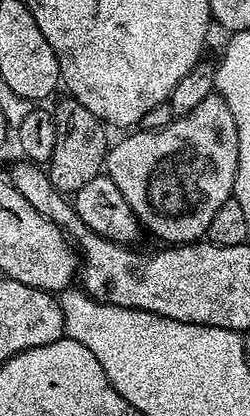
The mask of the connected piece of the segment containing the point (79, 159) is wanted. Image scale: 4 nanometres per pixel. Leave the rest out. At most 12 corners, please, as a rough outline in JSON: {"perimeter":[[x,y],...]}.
{"perimeter":[[67,96],[53,110],[47,171],[71,196],[104,171],[111,142],[99,118]]}

